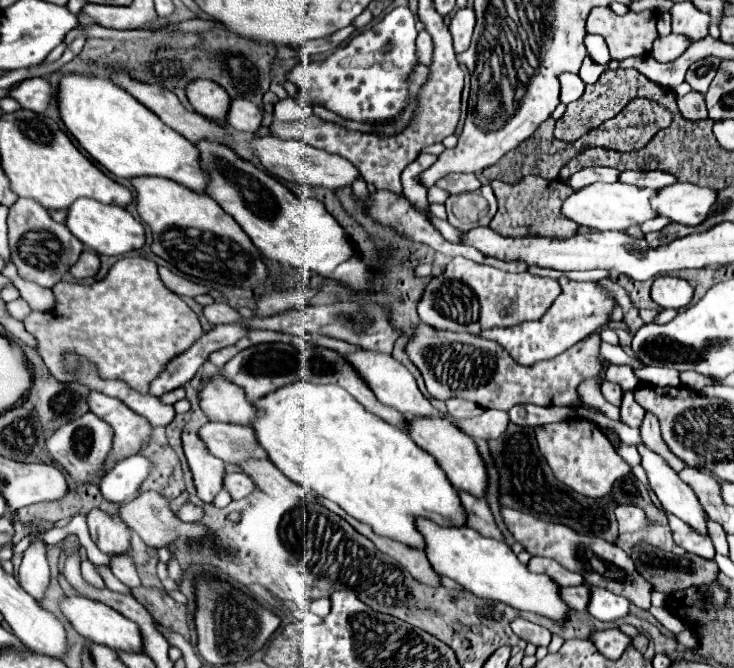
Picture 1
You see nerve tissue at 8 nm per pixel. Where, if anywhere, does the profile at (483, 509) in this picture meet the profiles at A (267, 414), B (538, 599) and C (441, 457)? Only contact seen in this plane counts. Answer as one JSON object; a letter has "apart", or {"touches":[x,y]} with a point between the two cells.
{"A":{"touches":[463,507]},"B":{"touches":[483,534]},"C":{"touches":[471,494]}}

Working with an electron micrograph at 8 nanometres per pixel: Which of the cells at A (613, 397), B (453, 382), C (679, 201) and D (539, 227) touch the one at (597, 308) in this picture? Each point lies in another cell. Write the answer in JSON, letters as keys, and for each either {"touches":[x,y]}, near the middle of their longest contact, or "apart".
{"A":"apart","B":{"touches":[532,363]},"C":"apart","D":"apart"}

